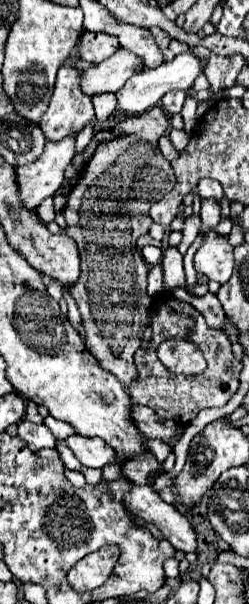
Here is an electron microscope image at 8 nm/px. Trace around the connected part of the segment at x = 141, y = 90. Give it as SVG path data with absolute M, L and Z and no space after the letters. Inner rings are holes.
M181 53L177 55L173 61L167 61L165 65L161 65L161 69L145 69L143 73L135 73L133 77L129 77L129 81L115 93L117 95L117 109L115 115L117 117L129 117L129 115L141 115L145 111L149 111L151 107L155 107L161 97L171 91L171 89L183 89L187 91L195 77L203 73L203 67L199 63L199 59L191 53Z

